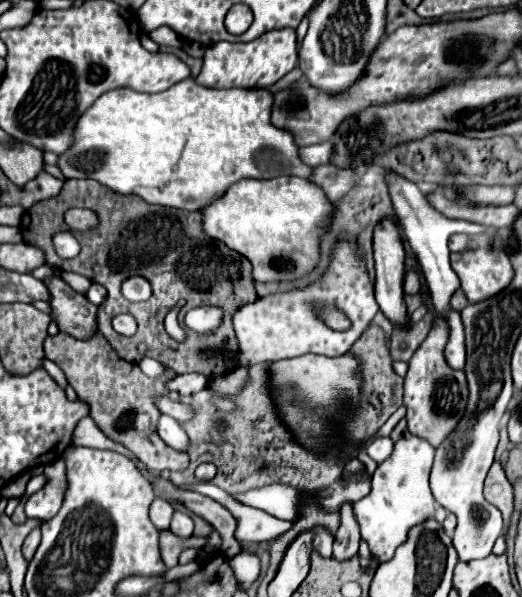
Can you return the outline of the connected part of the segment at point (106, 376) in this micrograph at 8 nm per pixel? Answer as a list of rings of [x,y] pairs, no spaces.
[[[58,331],[58,335],[48,337],[44,341],[44,353],[64,371],[76,395],[90,403],[90,417],[96,421],[96,425],[106,437],[130,449],[154,473],[160,473],[162,469],[170,471],[188,469],[188,467],[172,467],[172,449],[166,443],[162,443],[162,439],[156,433],[156,425],[162,413],[154,405],[154,397],[168,393],[172,401],[180,399],[180,395],[164,387],[164,381],[172,379],[174,373],[168,373],[166,377],[160,379],[146,377],[136,363],[120,359],[100,333],[96,333],[88,341],[80,341],[68,335],[66,331]]]

